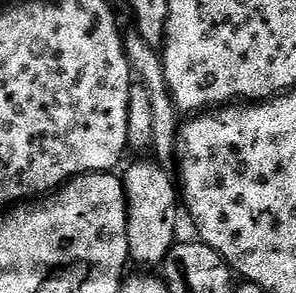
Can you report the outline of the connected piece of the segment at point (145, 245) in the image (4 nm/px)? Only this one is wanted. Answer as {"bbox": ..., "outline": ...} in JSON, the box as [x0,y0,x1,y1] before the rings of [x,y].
{"bbox":[122,158,181,265],"outline":[[[139,158],[136,164],[127,168],[127,176],[122,177],[123,190],[127,193],[127,250],[132,261],[139,264],[162,265],[171,247],[177,242],[175,231],[179,228],[179,212],[181,216],[181,196],[177,191],[176,181],[159,164]]]}

